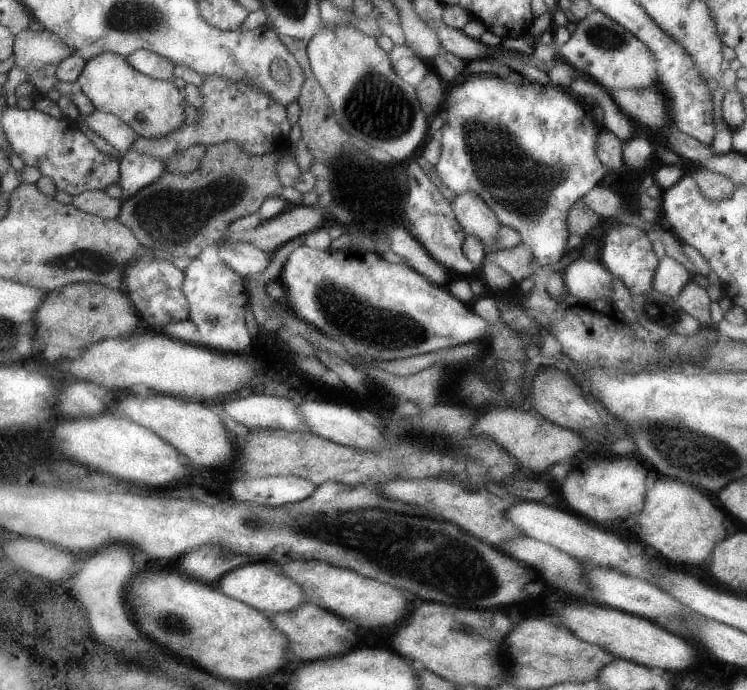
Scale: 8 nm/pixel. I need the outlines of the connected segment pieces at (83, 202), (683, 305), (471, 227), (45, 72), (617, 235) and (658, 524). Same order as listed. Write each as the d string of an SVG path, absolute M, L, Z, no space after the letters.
M106 190L87 191L73 197L73 203L79 210L99 215L104 219L118 219L122 211L123 200L113 198Z
M690 280L680 290L675 299L684 313L690 314L703 326L712 326L711 318L709 317L709 304L711 304L711 300L705 289L699 287L693 280Z
M467 191L456 195L450 205L465 236L477 237L487 253L498 249L496 231L501 224L480 196Z
M29 29L15 36L15 65L26 72L25 80L44 95L49 94L59 84L58 66L73 55L74 49L49 30Z
M618 223L604 232L601 243L600 262L610 270L610 274L623 282L631 295L640 295L653 289L652 280L658 260L645 231L633 225Z
M657 475L652 488L645 491L643 506L636 514L634 532L645 547L657 552L659 558L667 564L699 564L710 558L713 545L726 537L722 508L713 504L713 500L712 496L707 495L696 486Z

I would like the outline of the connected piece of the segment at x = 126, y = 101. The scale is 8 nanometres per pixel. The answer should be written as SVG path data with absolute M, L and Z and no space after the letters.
M107 51L106 53L94 56L84 66L83 74L78 78L83 92L89 96L97 109L106 113L113 113L120 116L127 124L130 124L139 137L154 139L155 137L167 137L176 130L182 129L185 125L185 108L188 100L181 94L181 90L175 86L172 79L156 79L152 76L139 72L123 55Z

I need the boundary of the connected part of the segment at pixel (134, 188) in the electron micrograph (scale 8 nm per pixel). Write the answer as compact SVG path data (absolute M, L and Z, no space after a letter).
M129 149L120 162L118 183L122 188L123 199L130 199L153 184L166 170L166 164L158 158Z

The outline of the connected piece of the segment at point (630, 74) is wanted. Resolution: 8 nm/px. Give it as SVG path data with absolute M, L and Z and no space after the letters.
M595 10L577 21L575 26L573 34L563 44L551 43L549 50L553 50L557 60L569 64L607 92L615 89L658 88L654 56L634 34L606 14Z

